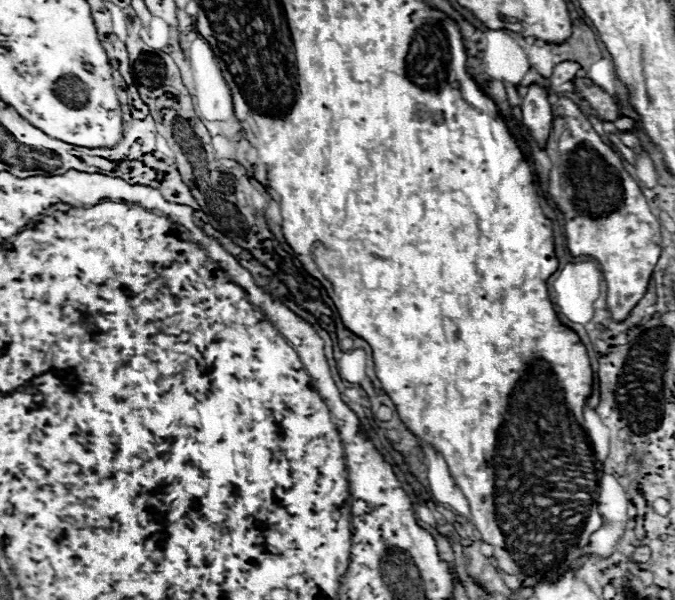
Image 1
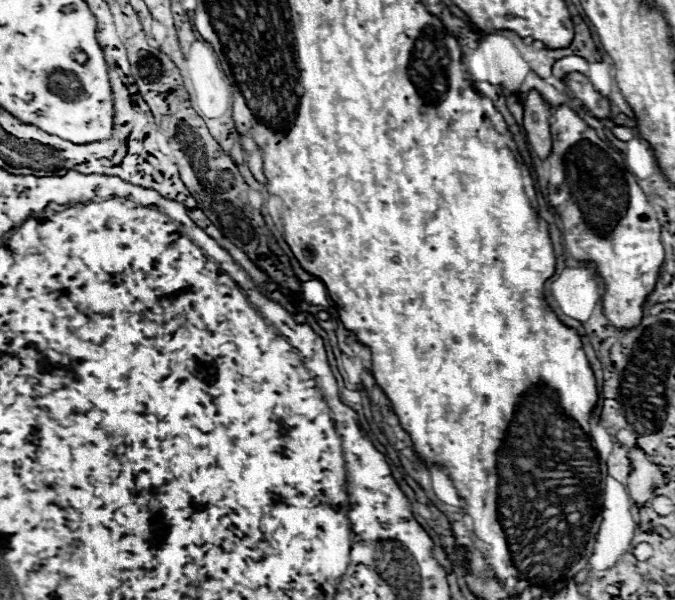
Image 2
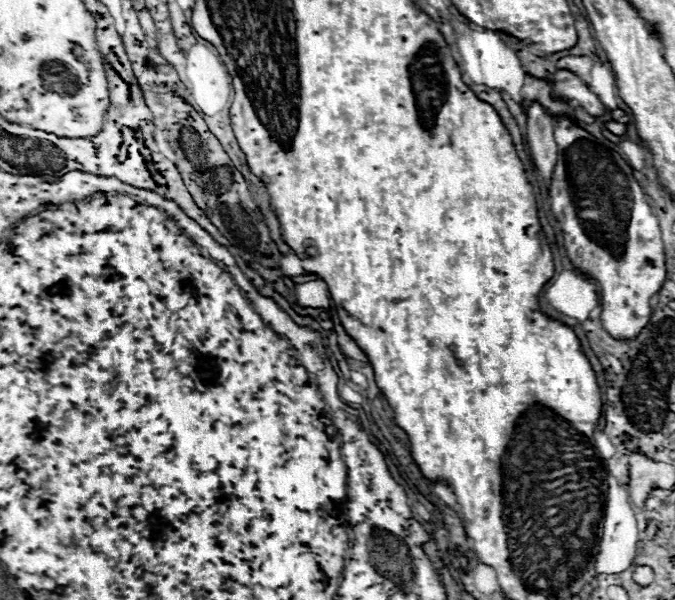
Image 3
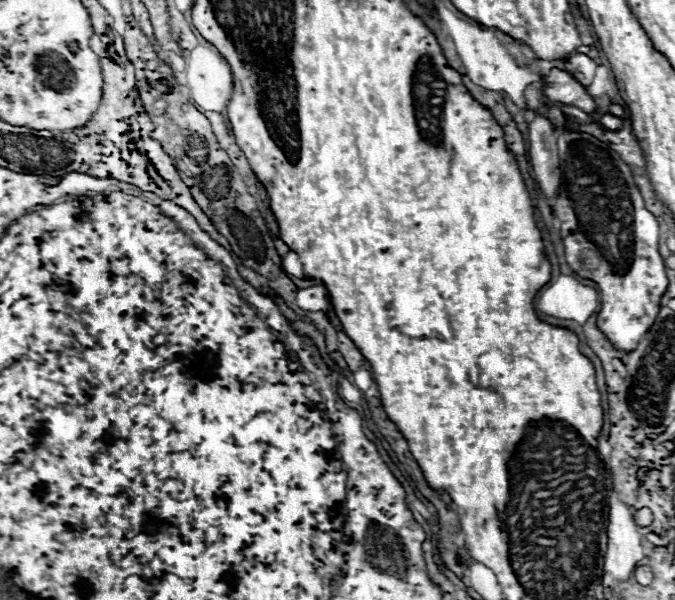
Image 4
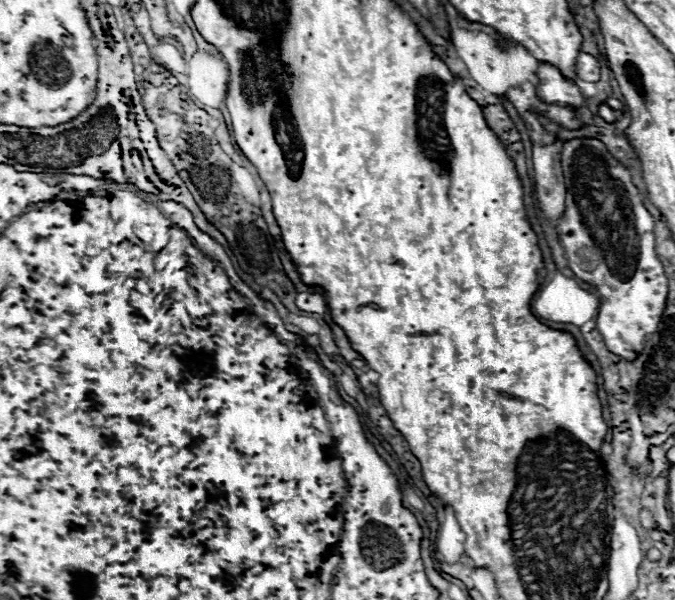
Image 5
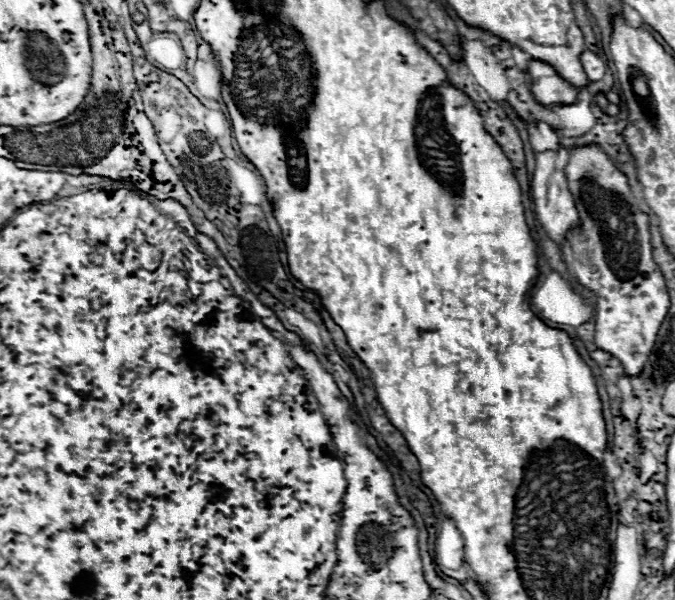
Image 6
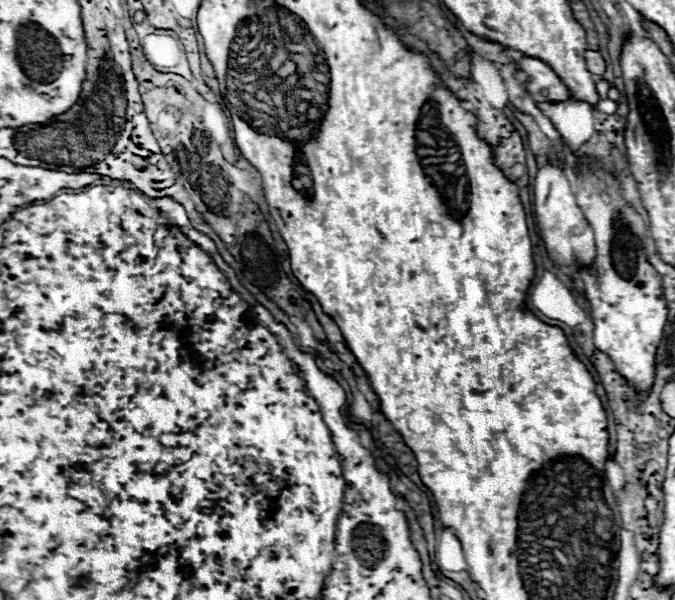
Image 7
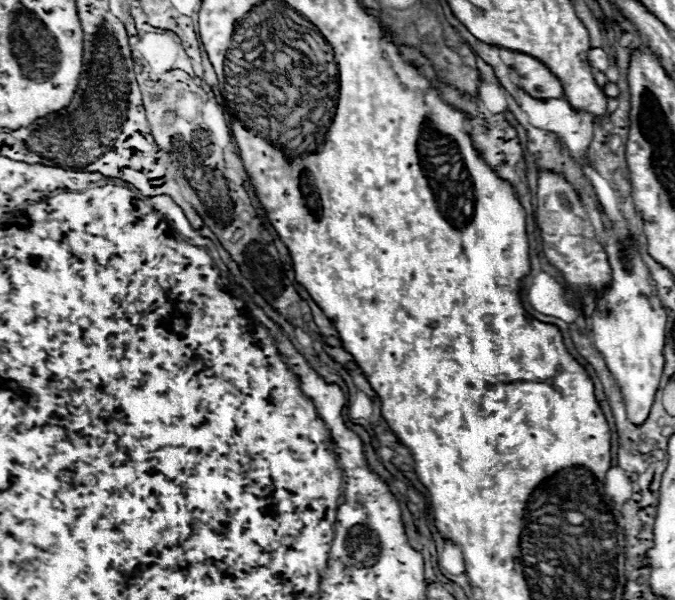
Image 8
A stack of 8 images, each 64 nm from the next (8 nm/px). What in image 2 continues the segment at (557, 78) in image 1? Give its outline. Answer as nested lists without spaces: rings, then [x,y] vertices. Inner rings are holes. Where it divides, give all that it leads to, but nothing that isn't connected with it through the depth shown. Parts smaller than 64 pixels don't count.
[[[566,56],[566,58],[560,58],[552,68],[552,74],[556,78],[562,78],[568,72],[580,72],[580,74],[588,76],[588,60],[584,60],[580,56]]]

